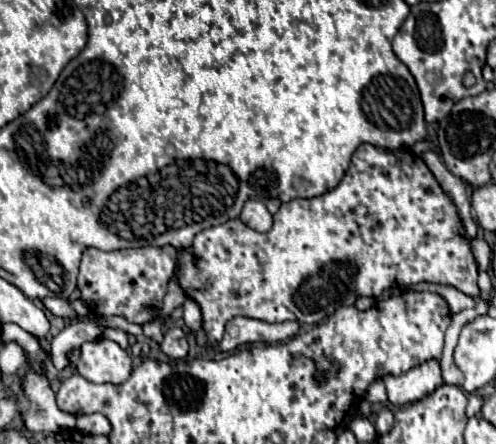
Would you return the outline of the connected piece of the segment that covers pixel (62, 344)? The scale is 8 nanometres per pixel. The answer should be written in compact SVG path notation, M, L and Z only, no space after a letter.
M81 318L73 320L67 324L53 340L51 340L51 358L57 370L67 368L67 352L71 348L79 348L87 340L99 340L105 332L105 326L91 320L91 318Z

